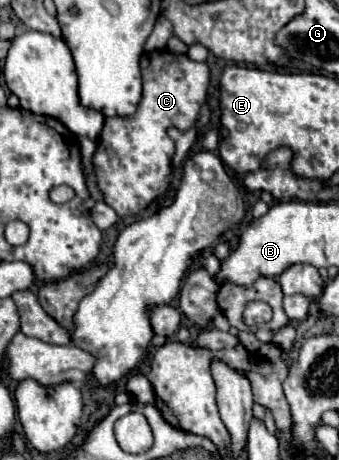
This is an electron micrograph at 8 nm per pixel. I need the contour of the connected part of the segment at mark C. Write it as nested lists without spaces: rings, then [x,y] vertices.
[[[169,50],[145,52],[141,56],[141,74],[143,98],[137,112],[129,118],[105,118],[93,158],[105,202],[119,218],[145,210],[169,188],[169,164],[175,154],[175,142],[169,138],[167,128],[191,128],[199,118],[199,108],[205,102],[209,86],[209,68],[205,62],[193,62],[185,54],[173,54]]]

